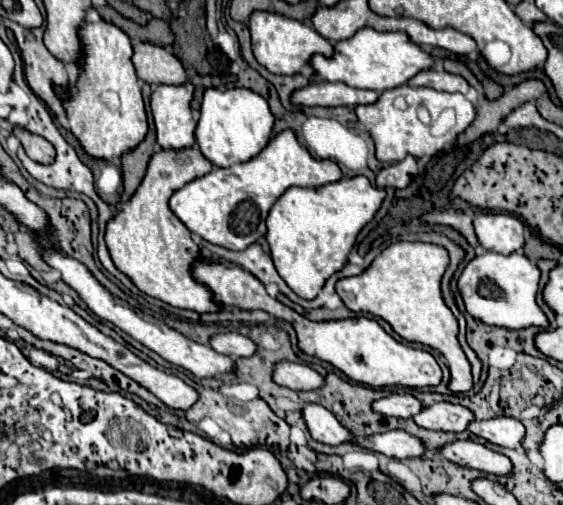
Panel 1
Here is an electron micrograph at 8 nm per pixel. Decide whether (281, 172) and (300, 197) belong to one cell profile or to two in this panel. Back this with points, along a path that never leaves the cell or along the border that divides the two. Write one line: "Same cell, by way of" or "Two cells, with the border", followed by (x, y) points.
Two cells, with the border (267, 219), (276, 200), (288, 188), (292, 186), (321, 188), (326, 186), (326, 184), (337, 182)

